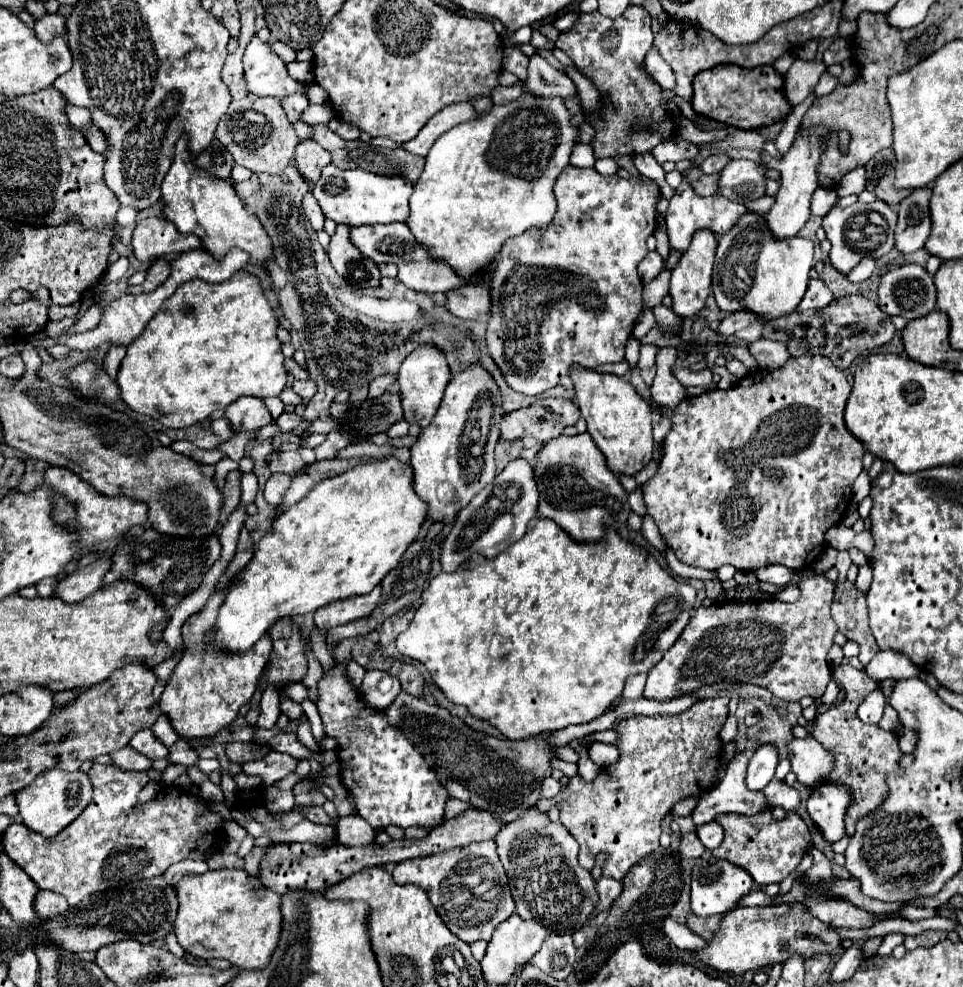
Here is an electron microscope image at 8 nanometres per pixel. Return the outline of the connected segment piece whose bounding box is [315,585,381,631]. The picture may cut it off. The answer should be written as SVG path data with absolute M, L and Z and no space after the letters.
M377 585L369 595L333 601L315 611L315 625L319 629L327 631L331 627L345 625L345 623L361 619L361 617L369 617L369 613L373 613L377 607L379 597L381 597L381 585Z

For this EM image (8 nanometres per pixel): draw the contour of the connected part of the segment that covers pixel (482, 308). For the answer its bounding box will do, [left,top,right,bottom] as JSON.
[447,283,491,319]

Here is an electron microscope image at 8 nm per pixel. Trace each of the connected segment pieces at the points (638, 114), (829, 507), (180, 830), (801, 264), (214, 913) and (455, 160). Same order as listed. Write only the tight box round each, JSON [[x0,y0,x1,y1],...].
[[555,5,675,157],[641,355,865,571],[3,763,221,907],[713,211,813,319],[175,869,283,969],[407,91,579,277]]

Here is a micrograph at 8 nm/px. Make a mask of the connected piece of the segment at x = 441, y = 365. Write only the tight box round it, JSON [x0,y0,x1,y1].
[399,343,451,427]

